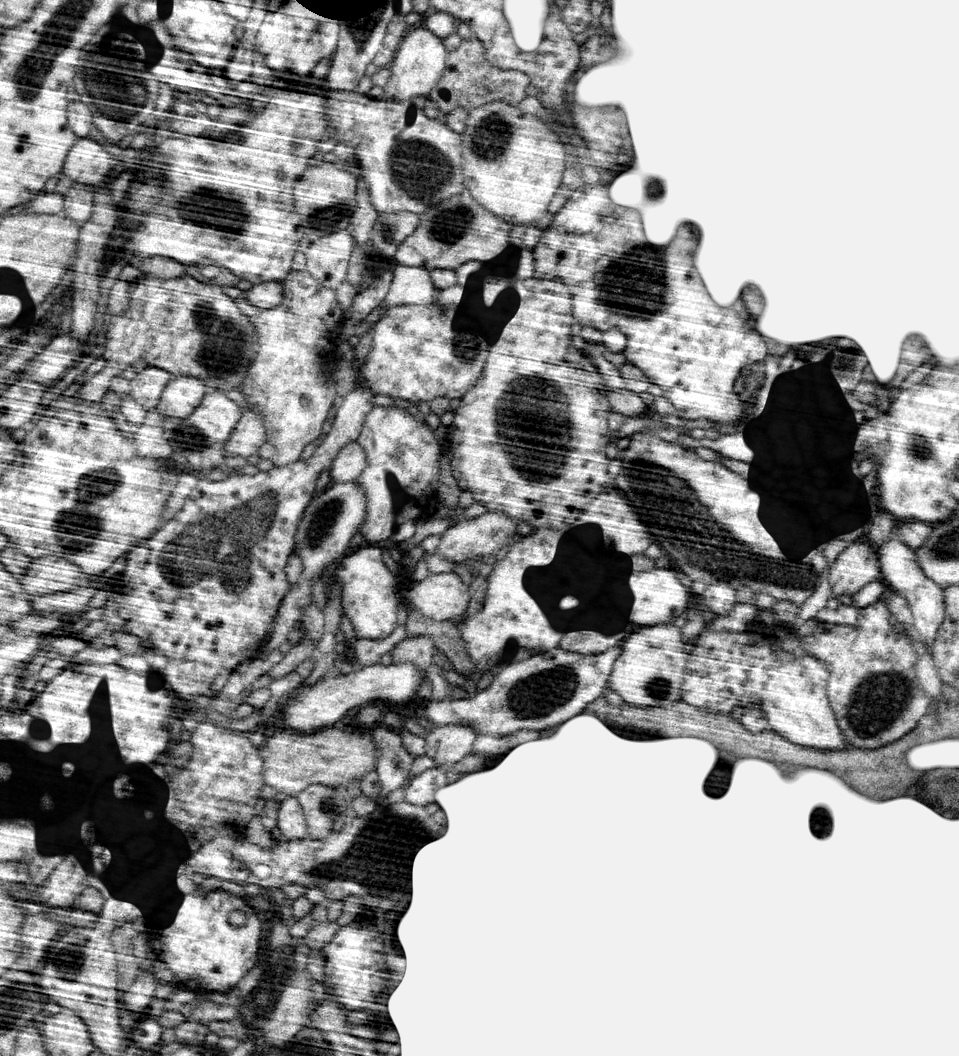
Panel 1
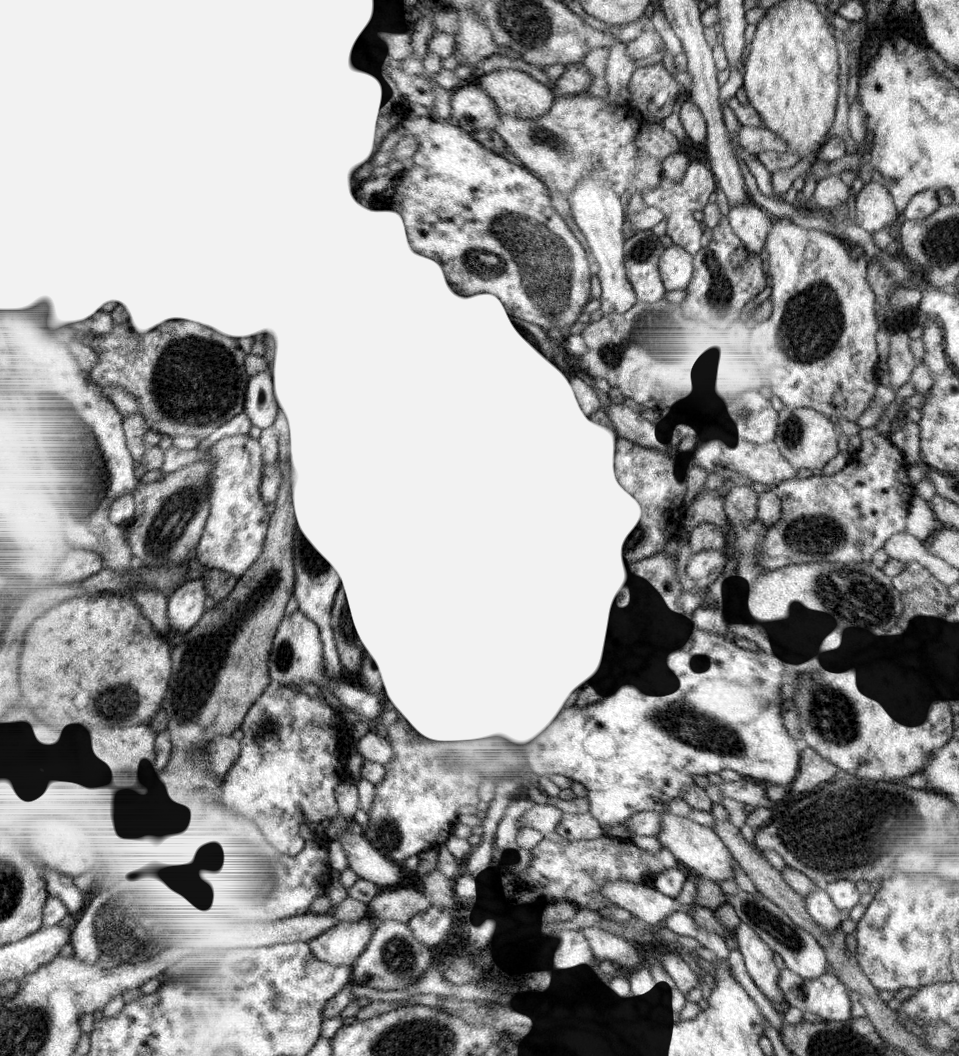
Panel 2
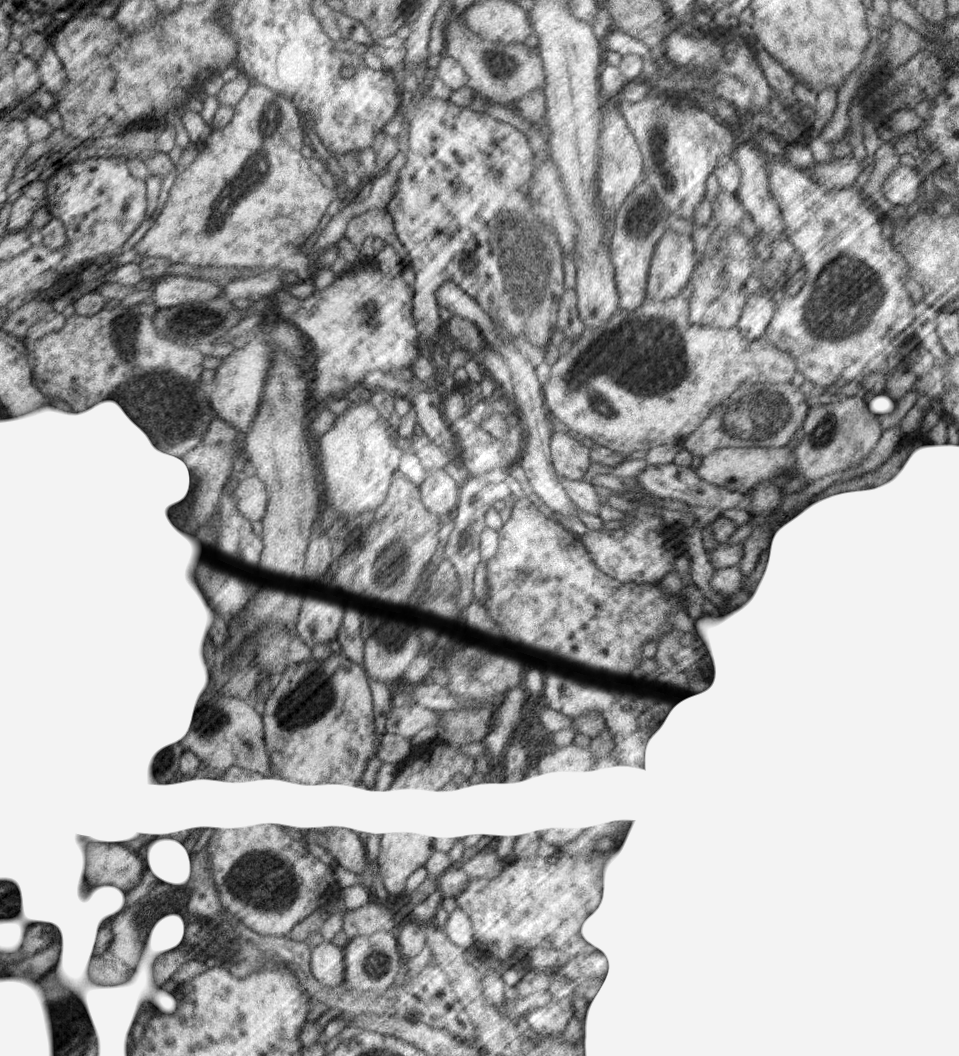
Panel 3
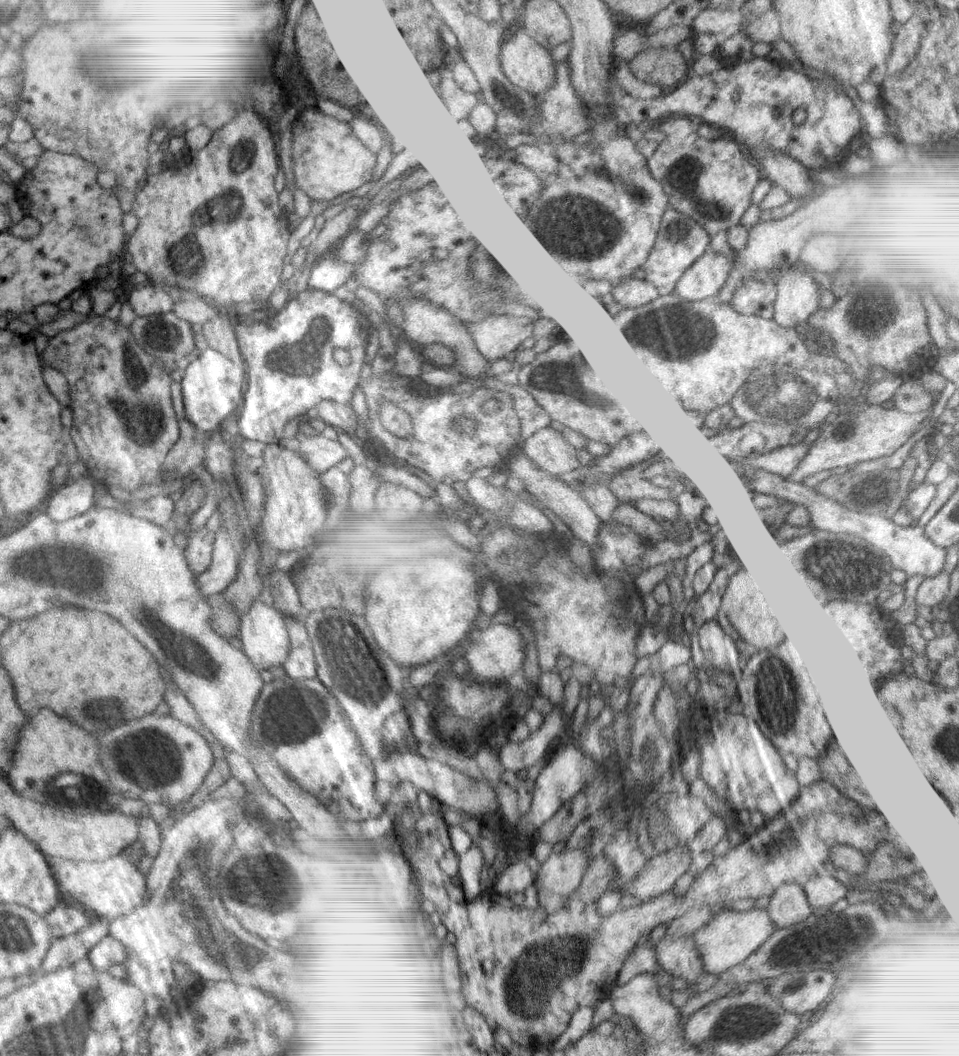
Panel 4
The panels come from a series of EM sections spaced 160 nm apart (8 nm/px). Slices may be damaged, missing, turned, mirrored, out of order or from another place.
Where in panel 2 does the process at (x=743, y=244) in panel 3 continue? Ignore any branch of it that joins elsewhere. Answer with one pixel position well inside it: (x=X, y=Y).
(x=716, y=296)

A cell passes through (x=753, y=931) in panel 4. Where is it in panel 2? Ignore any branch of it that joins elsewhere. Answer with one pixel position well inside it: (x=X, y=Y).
(x=699, y=849)

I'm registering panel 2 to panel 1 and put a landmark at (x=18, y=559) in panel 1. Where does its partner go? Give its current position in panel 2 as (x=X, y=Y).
(x=548, y=91)

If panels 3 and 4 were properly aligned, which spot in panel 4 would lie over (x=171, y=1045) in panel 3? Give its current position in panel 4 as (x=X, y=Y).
(x=168, y=1054)

